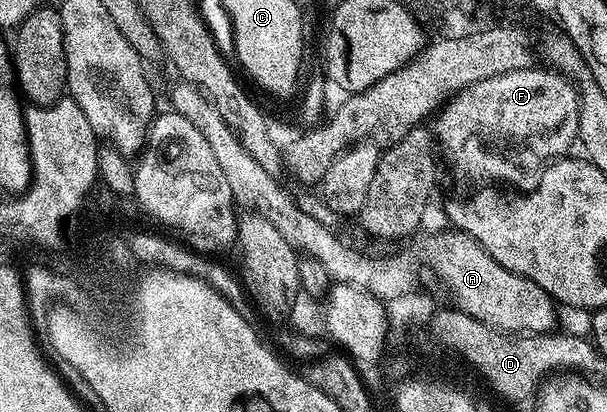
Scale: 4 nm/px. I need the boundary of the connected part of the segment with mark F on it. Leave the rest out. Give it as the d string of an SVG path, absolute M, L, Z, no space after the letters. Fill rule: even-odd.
M533 67L531 69L523 69L522 71L506 71L502 75L494 75L490 79L482 79L478 83L474 83L470 87L460 90L451 101L447 102L439 110L437 125L434 125L435 139L439 142L438 149L446 160L452 164L452 169L460 177L465 177L468 181L492 181L488 183L500 183L496 181L505 181L505 186L511 187L516 191L527 191L532 189L540 182L541 172L548 168L553 159L559 159L569 152L571 145L577 144L580 135L580 119L579 111L581 109L580 94L577 86L567 77L551 68L539 69Z

